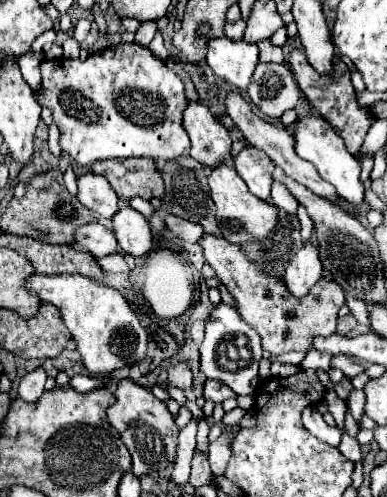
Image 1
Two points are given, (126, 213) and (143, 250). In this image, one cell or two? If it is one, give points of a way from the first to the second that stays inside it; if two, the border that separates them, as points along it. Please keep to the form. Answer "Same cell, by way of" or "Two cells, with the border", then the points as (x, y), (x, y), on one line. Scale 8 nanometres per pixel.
Same cell, by way of (137, 232)

